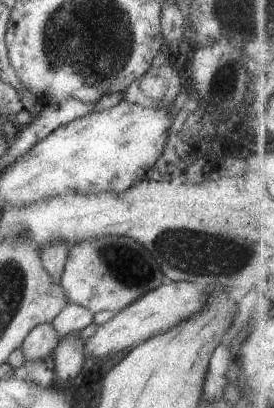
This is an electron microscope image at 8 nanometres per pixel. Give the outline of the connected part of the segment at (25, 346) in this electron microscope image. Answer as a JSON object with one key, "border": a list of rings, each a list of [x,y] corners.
{"border":[[[44,322],[29,329],[20,346],[26,360],[36,361],[48,356],[58,341],[59,336],[51,322]]]}

